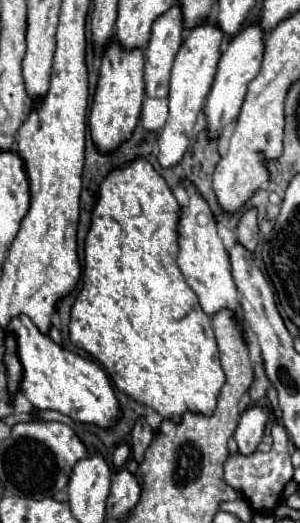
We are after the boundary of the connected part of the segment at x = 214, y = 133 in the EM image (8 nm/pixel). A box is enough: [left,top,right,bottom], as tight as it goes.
[206,21,264,137]

